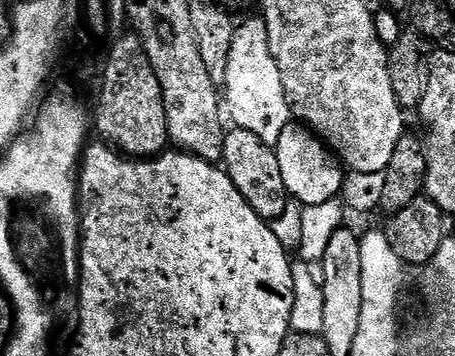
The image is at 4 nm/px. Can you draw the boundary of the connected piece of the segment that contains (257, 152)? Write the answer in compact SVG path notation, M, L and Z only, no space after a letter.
M233 126L226 131L223 167L231 182L235 182L238 196L244 198L245 204L251 206L251 210L259 214L261 220L277 220L291 207L289 191L287 186L283 186L283 174L279 174L279 158L275 149L267 146L263 138L251 134L251 130Z

